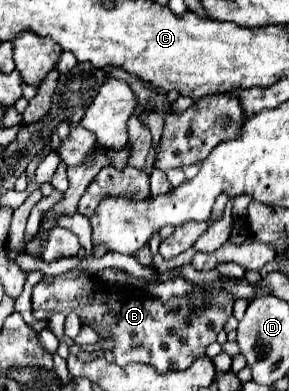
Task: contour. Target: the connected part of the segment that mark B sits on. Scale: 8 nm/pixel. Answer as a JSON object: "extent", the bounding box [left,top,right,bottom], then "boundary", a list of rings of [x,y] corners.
{"extent":[33,274,233,372],"boundary":[[[63,274],[43,278],[33,288],[33,316],[37,320],[47,320],[51,314],[75,312],[81,322],[91,324],[99,336],[111,334],[115,340],[115,362],[121,366],[129,364],[149,364],[157,372],[185,370],[193,360],[205,356],[205,350],[215,342],[219,330],[229,320],[233,312],[233,296],[221,294],[207,308],[189,308],[187,300],[173,298],[167,304],[143,294],[137,288],[101,284],[87,274]]]}

